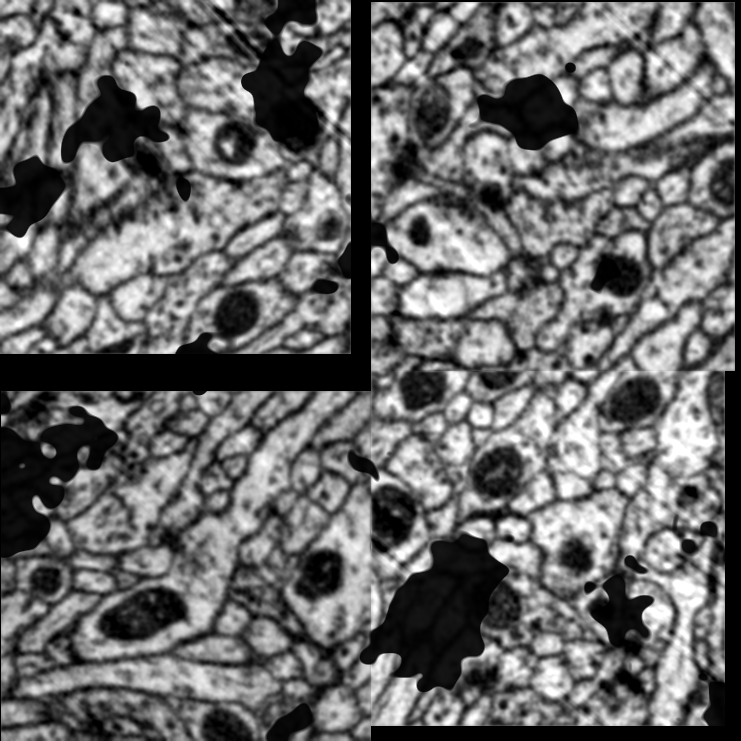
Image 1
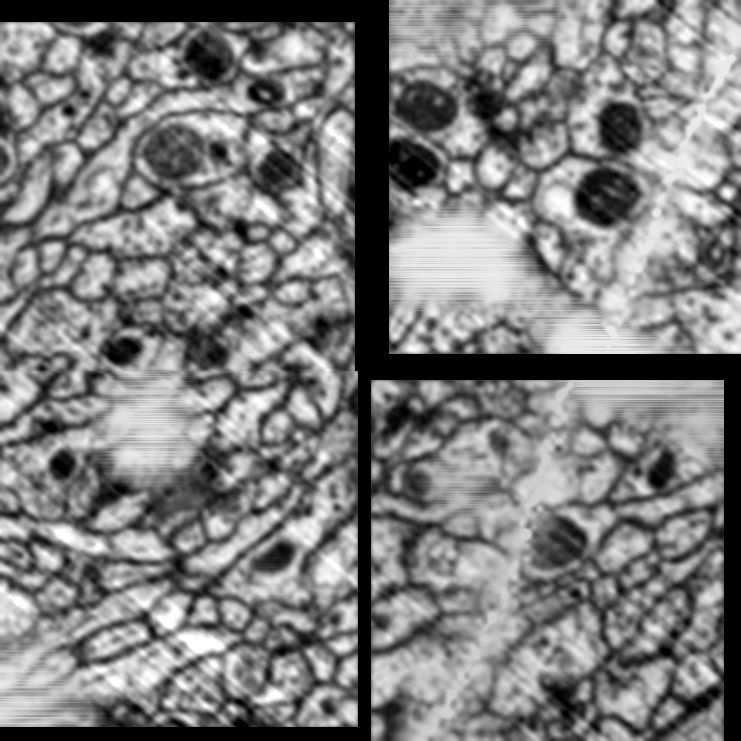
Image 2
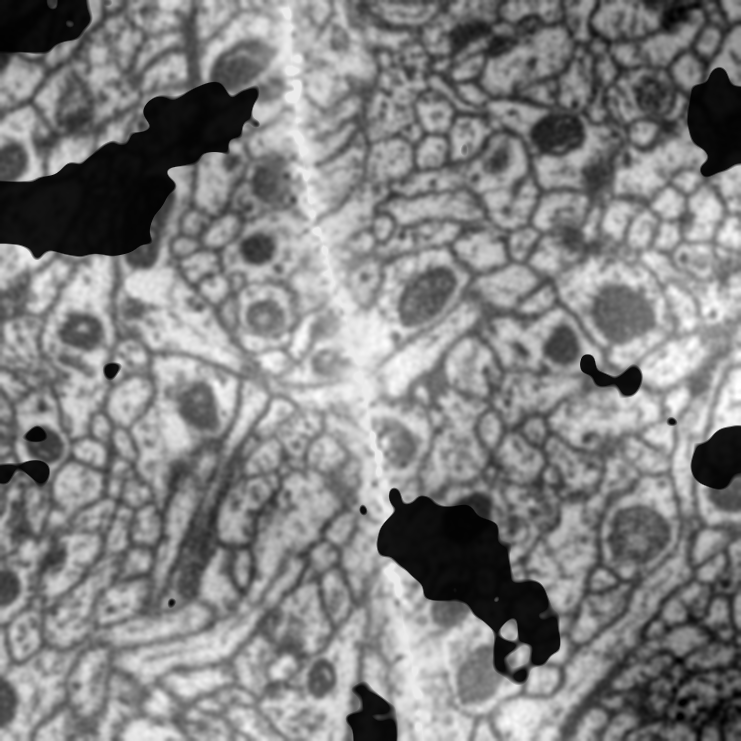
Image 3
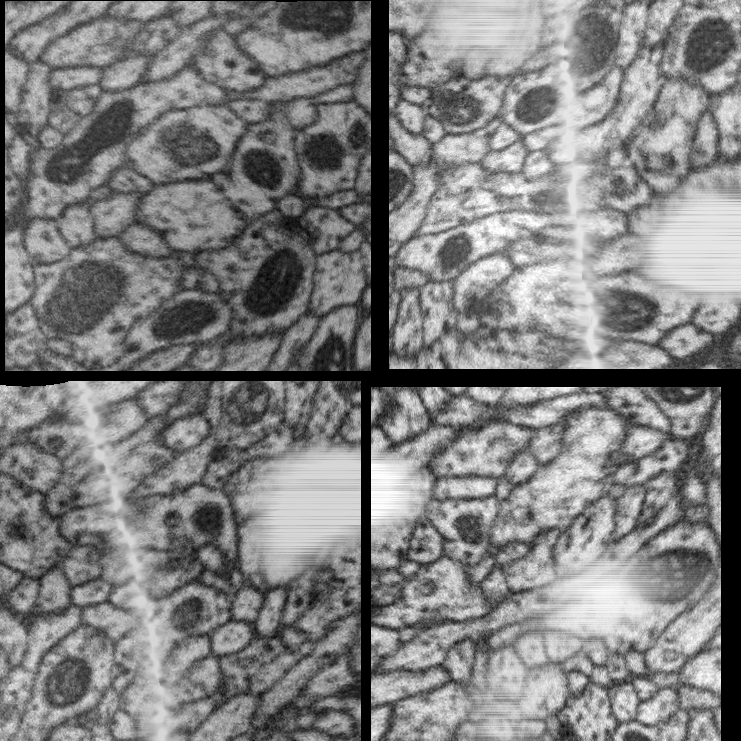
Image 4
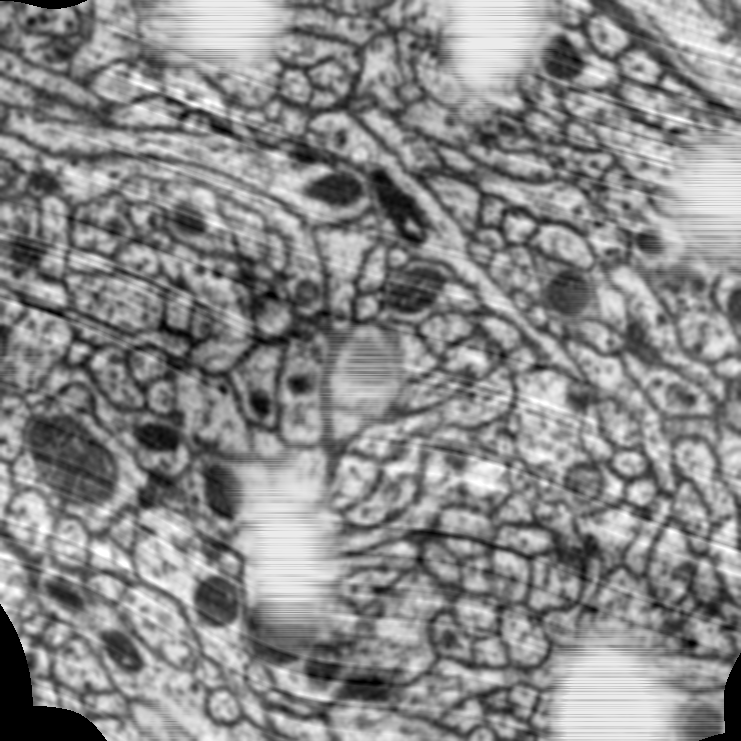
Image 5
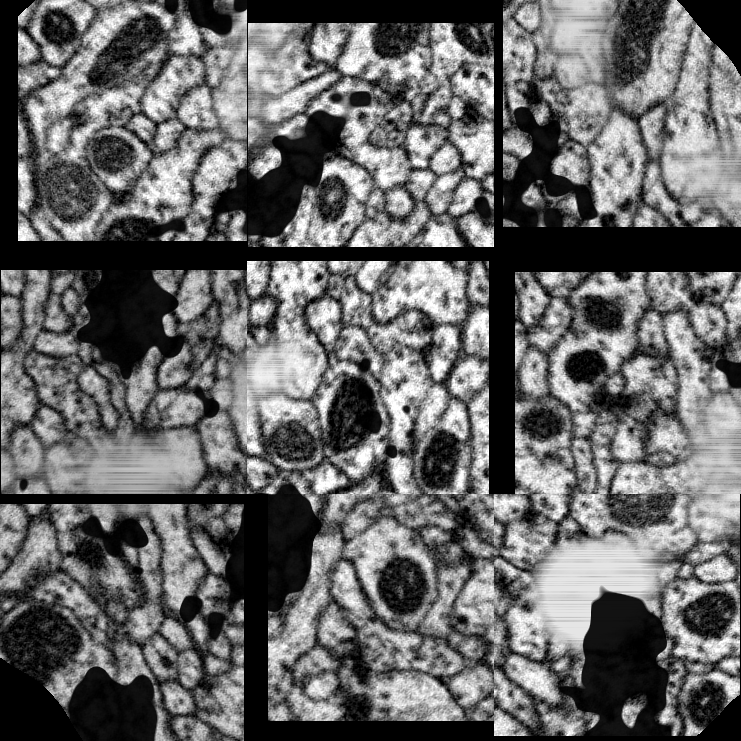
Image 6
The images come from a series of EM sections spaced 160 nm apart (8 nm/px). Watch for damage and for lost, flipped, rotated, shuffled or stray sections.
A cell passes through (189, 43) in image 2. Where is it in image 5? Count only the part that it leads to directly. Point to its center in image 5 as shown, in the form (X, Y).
(222, 705)

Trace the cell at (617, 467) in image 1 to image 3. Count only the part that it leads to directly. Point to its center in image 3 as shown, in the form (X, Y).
(640, 93)

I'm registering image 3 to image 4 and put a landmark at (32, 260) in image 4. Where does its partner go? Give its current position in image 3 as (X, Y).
(534, 701)

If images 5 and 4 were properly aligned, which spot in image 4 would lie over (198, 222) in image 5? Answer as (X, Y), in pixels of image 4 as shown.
(540, 540)

